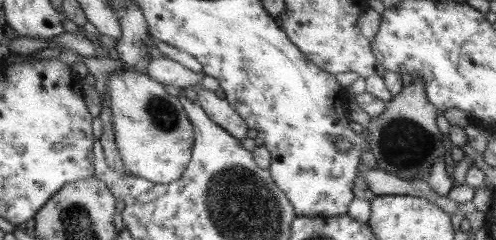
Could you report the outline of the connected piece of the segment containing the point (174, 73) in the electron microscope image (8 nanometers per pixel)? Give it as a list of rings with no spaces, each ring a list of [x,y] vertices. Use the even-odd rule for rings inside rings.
[[[165,56],[151,59],[147,64],[145,74],[162,86],[171,85],[180,90],[197,85],[205,77],[202,72],[193,73]]]

